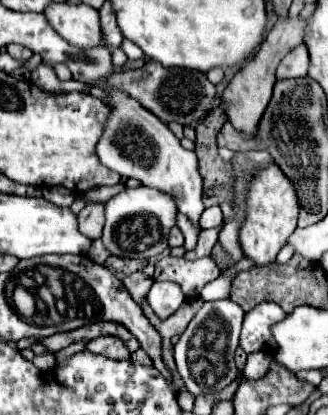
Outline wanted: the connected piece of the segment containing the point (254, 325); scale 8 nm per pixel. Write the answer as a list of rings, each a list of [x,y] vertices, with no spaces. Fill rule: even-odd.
[[[276,303],[256,305],[256,309],[248,311],[244,317],[242,333],[240,333],[240,347],[246,353],[274,349],[276,343],[272,337],[272,325],[276,325],[278,321],[284,321],[284,319],[286,319],[286,313]]]

